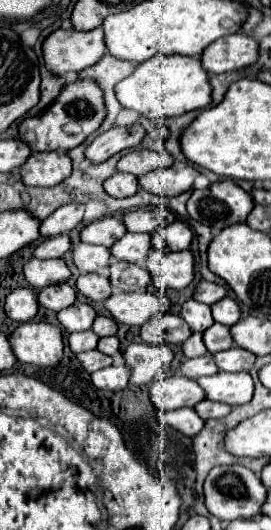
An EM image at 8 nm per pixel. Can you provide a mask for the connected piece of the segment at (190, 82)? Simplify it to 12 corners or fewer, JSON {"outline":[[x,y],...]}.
{"outline":[[156,54],[116,84],[124,108],[162,120],[208,106],[200,58]]}

